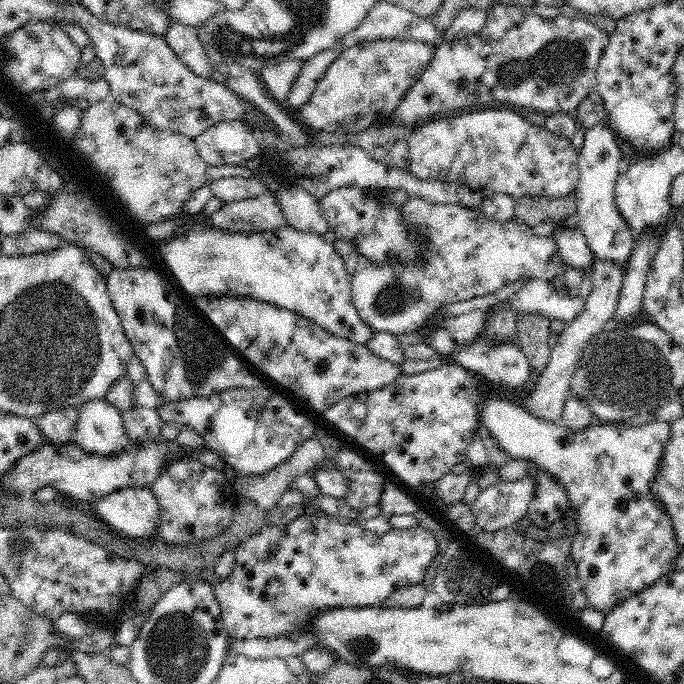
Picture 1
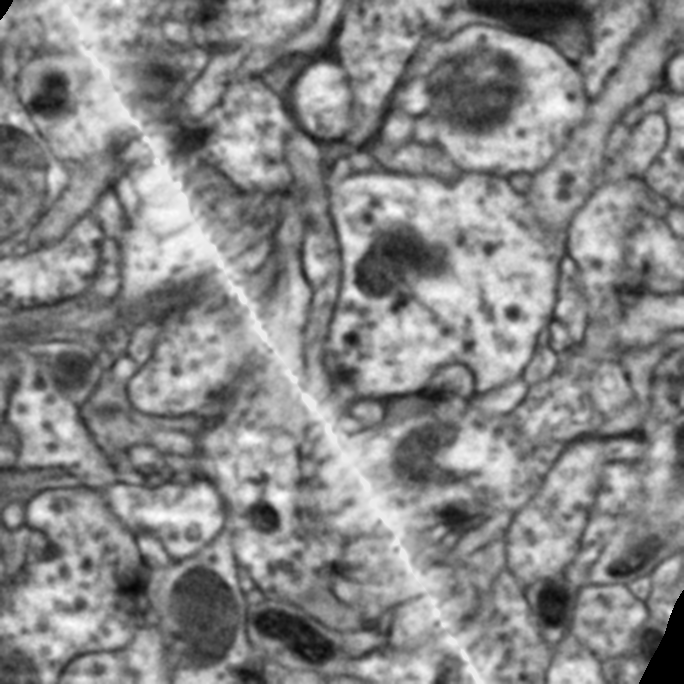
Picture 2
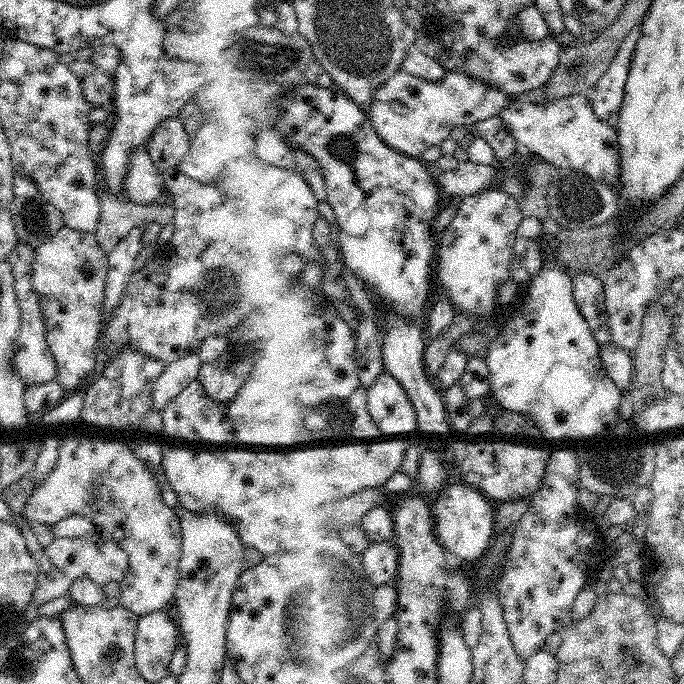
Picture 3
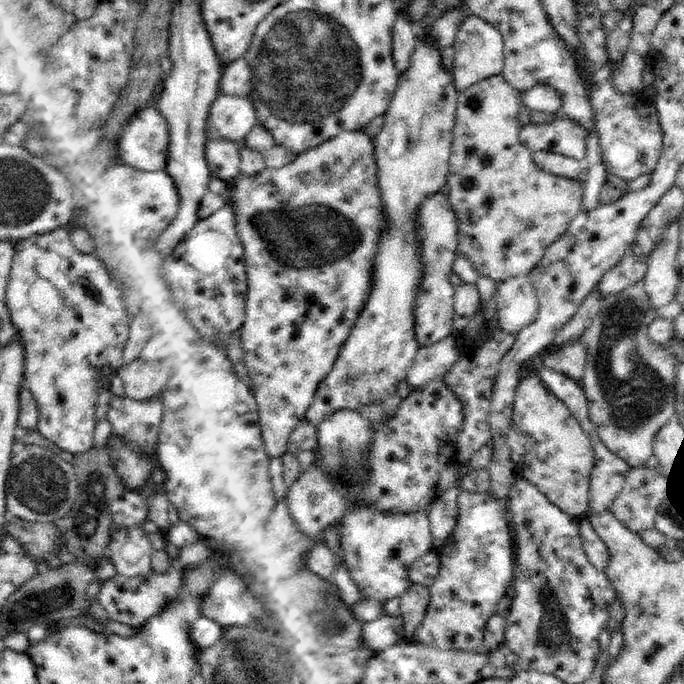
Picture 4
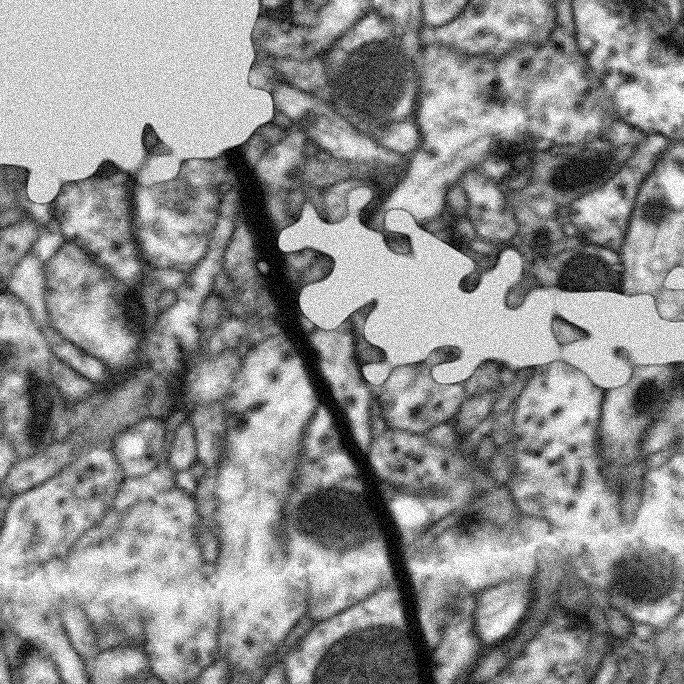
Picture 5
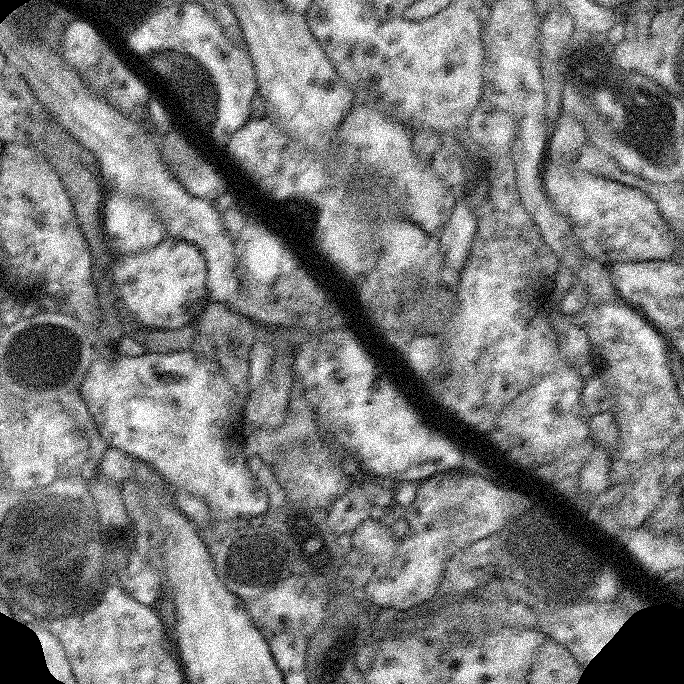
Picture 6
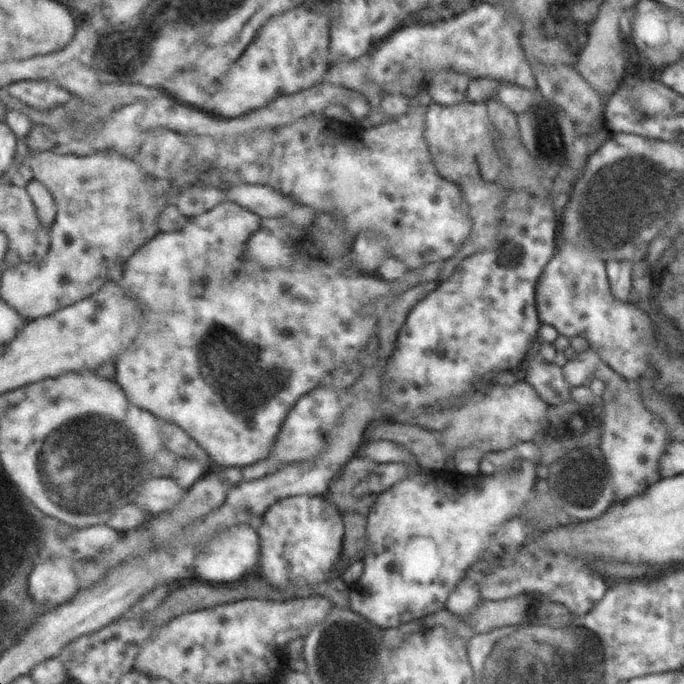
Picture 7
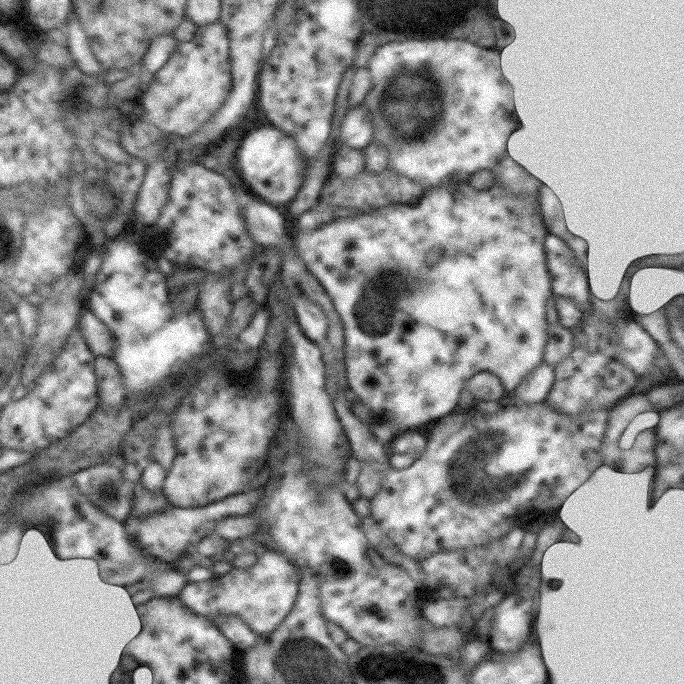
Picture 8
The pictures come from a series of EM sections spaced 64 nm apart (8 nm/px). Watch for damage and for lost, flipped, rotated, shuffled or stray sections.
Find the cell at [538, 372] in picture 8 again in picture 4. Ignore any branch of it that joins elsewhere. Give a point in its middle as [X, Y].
[432, 360]

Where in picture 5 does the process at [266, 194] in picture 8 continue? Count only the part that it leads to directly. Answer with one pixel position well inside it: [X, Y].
[501, 610]

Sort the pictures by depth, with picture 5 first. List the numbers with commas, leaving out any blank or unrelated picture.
5, 1, 4, 6, 7, 3, 2, 8

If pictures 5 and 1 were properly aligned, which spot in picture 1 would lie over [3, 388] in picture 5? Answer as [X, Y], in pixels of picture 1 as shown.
[275, 7]

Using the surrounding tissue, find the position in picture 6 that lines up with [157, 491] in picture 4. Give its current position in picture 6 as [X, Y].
[357, 479]

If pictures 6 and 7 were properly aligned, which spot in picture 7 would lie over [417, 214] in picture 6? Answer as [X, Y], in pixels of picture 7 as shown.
[240, 237]

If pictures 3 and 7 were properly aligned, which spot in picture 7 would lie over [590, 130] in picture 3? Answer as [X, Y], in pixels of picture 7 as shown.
[646, 459]

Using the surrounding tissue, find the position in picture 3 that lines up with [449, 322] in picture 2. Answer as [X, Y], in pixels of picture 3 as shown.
[252, 430]

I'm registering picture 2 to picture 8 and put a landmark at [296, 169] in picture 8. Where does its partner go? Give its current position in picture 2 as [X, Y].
[349, 113]

